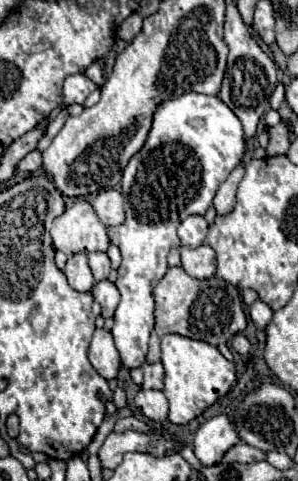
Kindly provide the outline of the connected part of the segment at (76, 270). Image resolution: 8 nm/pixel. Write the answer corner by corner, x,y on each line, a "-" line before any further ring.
73,254
67,260
67,266
65,266
63,272
65,272
69,284
79,292
89,292
93,288
93,284
95,284
95,278
91,274
91,268
87,264
85,254

